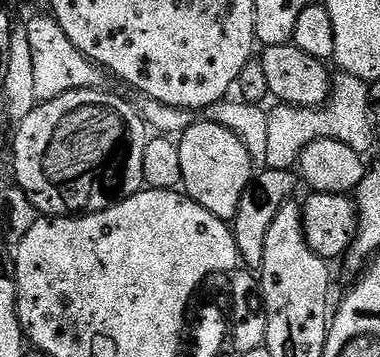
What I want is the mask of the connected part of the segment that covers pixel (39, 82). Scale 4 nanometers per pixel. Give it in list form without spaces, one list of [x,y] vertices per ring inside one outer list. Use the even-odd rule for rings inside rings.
[[[46,16],[35,17],[25,25],[33,55],[33,95],[36,102],[52,101],[78,89],[103,89],[104,70],[72,43],[54,16]]]

